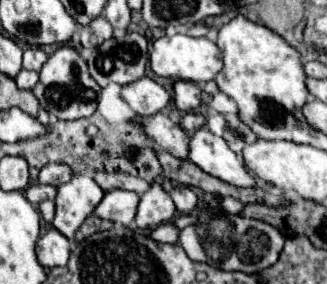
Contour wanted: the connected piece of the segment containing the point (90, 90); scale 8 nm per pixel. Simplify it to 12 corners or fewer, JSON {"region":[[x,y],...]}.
{"region":[[70,46],[40,70],[34,96],[58,120],[96,112],[100,86]]}

